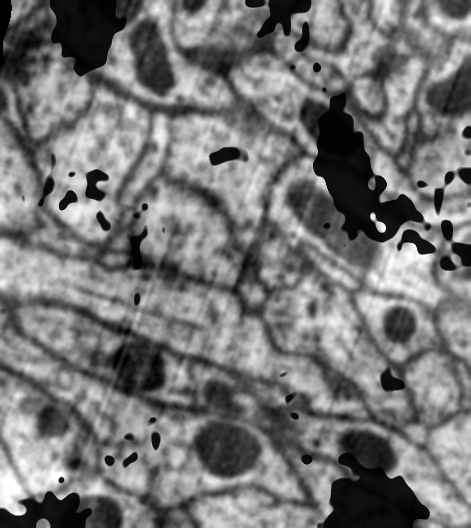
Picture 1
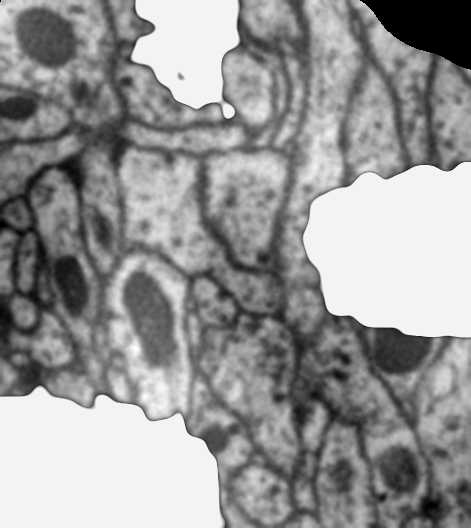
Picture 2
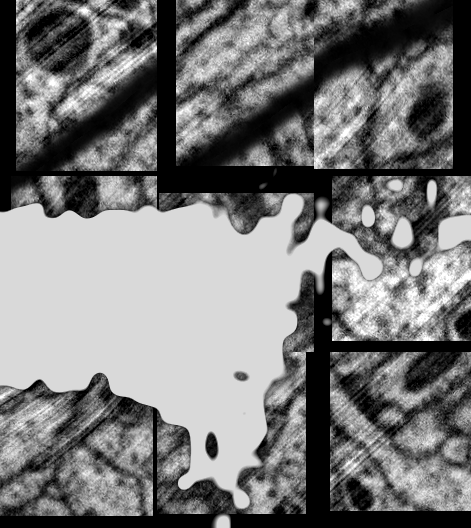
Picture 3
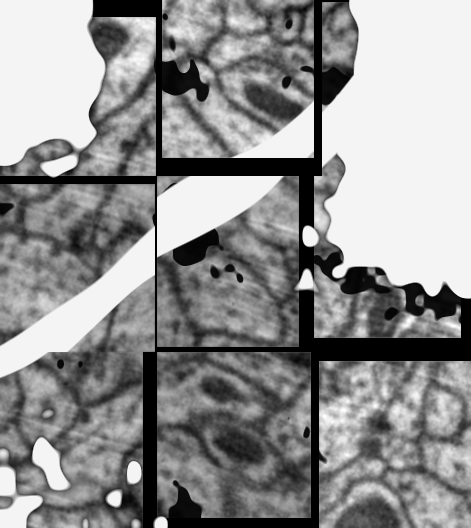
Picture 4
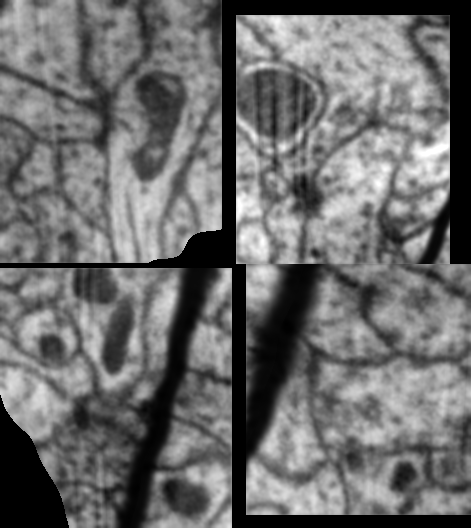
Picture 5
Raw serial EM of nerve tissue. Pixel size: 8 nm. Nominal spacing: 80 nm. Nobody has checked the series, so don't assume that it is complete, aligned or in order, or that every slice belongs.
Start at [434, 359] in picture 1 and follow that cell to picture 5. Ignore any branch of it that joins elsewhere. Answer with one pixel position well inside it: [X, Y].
[256, 244]

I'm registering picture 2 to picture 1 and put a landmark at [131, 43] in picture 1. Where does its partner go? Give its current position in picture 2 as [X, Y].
[84, 71]

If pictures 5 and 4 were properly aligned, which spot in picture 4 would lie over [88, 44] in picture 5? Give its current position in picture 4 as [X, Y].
[115, 160]

